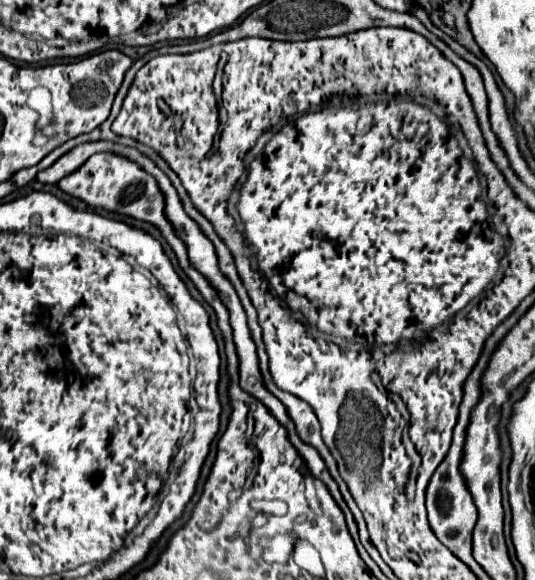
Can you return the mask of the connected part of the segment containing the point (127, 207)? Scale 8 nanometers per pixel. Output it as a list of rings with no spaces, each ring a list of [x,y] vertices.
[[[96,153],[96,155],[92,155],[78,171],[74,171],[74,173],[68,175],[68,177],[64,177],[64,179],[58,183],[58,187],[60,187],[64,193],[68,193],[68,195],[72,195],[72,197],[76,197],[76,199],[80,199],[80,201],[84,201],[88,207],[102,207],[104,211],[118,213],[118,215],[126,215],[126,217],[132,217],[132,219],[136,219],[136,221],[146,221],[146,223],[158,227],[160,233],[162,233],[162,237],[168,241],[168,245],[170,245],[172,251],[176,253],[182,271],[184,271],[184,273],[188,275],[188,279],[196,285],[196,289],[202,293],[204,301],[208,301],[210,307],[216,311],[220,331],[232,331],[232,327],[230,327],[230,323],[228,323],[228,311],[226,311],[226,307],[222,305],[220,297],[216,295],[216,291],[210,293],[208,281],[206,281],[196,269],[190,267],[184,243],[180,243],[180,239],[176,239],[176,235],[174,235],[174,231],[172,231],[172,225],[164,219],[164,197],[162,197],[156,181],[152,179],[152,175],[148,175],[148,173],[142,171],[136,163],[132,163],[132,161],[124,159],[124,157],[112,155],[112,153]]]

